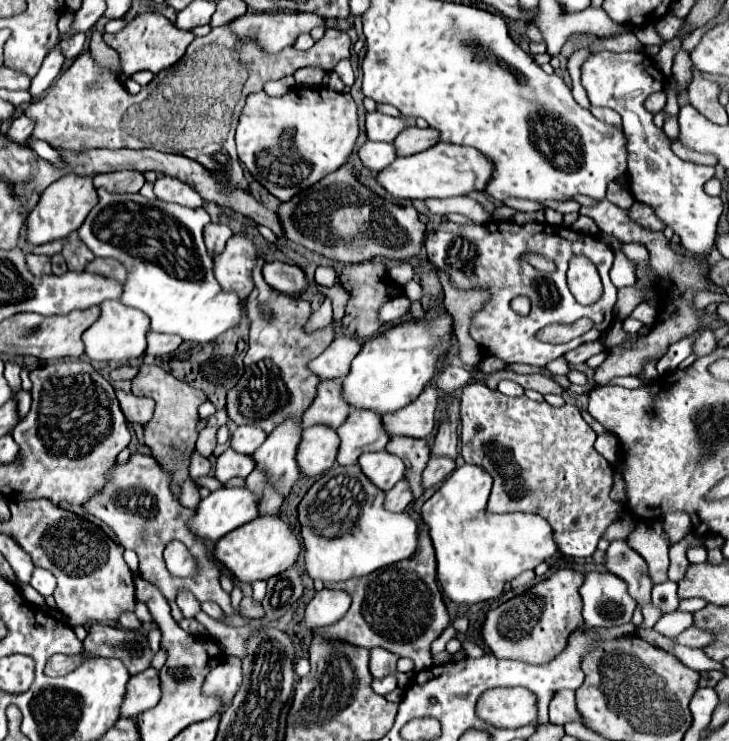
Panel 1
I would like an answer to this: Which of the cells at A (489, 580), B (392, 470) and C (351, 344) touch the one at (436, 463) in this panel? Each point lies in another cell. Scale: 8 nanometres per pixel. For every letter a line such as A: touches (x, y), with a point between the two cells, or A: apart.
A: touches (446, 476)
B: apart
C: apart

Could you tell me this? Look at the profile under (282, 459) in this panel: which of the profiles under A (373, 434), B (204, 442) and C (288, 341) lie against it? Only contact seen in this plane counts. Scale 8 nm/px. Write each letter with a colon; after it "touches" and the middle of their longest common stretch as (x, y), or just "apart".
A: apart
B: apart
C: touches (284, 420)

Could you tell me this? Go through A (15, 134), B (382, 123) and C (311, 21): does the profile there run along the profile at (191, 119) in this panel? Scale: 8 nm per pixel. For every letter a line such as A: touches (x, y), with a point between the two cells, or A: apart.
A: touches (33, 122)
B: apart
C: touches (233, 33)

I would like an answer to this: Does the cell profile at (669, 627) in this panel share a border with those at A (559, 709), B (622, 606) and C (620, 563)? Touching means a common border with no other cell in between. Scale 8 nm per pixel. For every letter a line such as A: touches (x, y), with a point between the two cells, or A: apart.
A: apart
B: apart
C: touches (657, 621)

